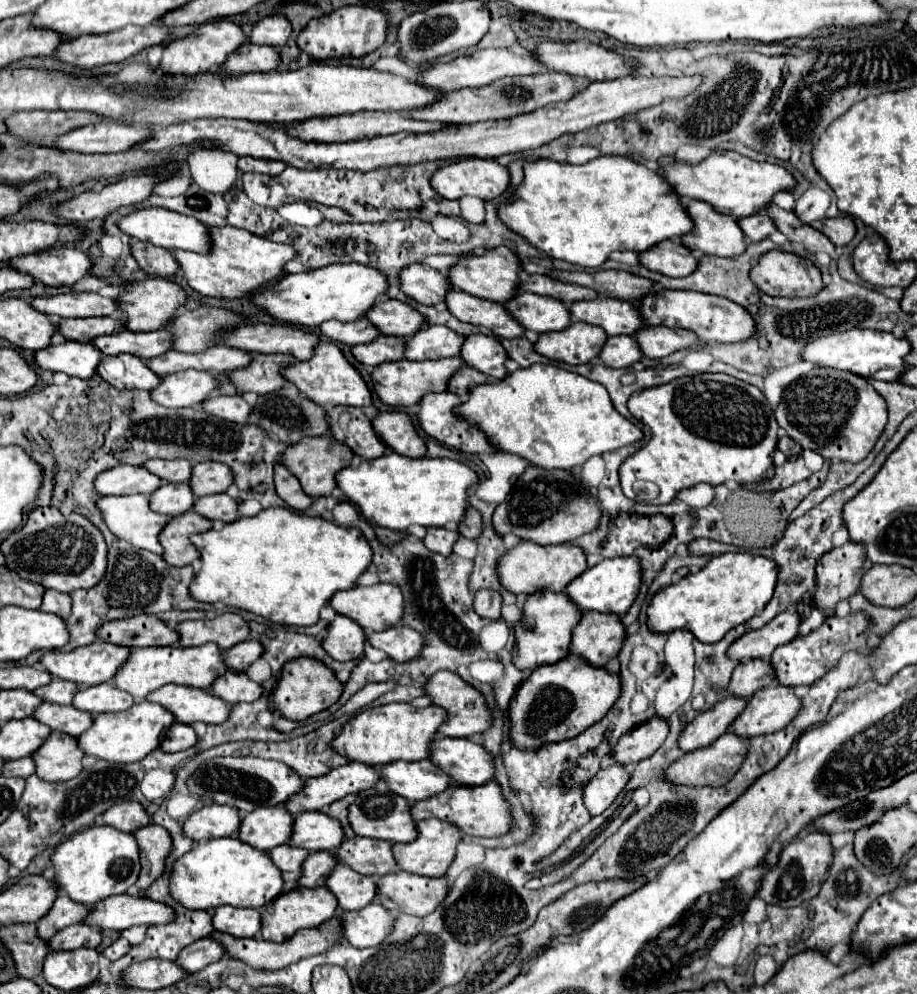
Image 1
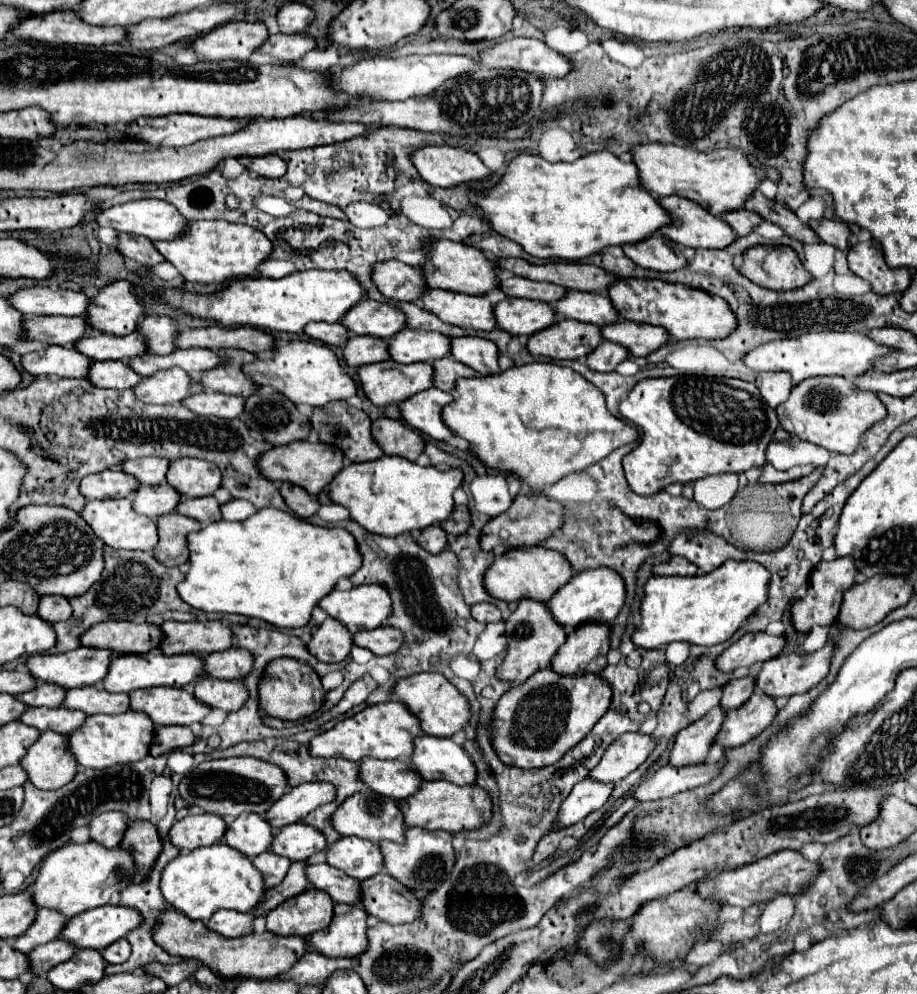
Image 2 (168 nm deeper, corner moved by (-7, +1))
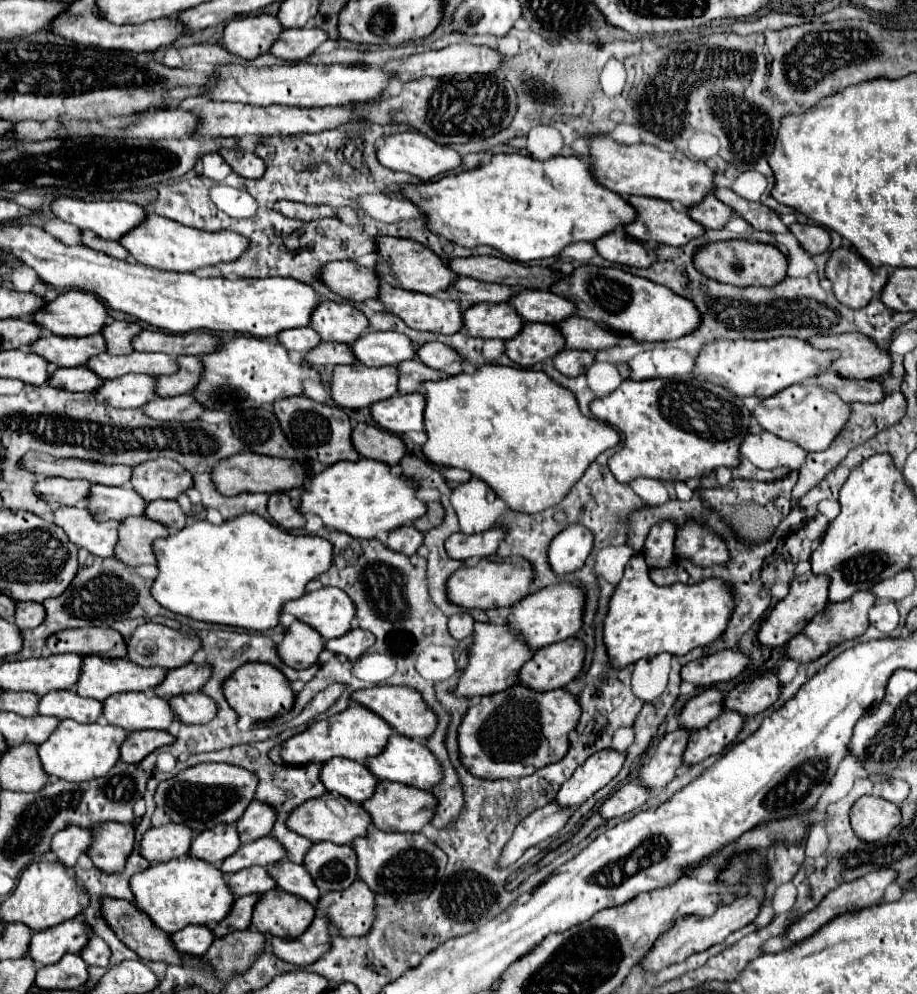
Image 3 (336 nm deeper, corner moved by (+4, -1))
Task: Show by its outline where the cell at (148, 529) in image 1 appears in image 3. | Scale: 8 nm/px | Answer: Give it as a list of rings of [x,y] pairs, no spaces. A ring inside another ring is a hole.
[[[57,507],[53,523],[65,531],[73,545],[97,557],[113,557],[119,521],[95,521],[85,507]]]

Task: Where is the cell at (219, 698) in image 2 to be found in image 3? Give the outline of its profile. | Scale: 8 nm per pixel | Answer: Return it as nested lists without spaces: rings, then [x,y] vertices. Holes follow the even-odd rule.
[[[199,691],[173,697],[169,707],[175,713],[177,721],[183,725],[203,725],[217,715],[217,705],[213,705],[213,699],[203,697]]]

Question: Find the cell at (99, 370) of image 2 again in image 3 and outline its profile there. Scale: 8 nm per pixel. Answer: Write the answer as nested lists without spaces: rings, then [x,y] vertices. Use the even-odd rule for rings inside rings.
[[[81,365],[81,367],[67,367],[67,369],[65,367],[51,369],[47,383],[55,389],[89,391],[91,393],[91,389],[97,389],[101,379],[93,371],[89,371],[85,365]]]

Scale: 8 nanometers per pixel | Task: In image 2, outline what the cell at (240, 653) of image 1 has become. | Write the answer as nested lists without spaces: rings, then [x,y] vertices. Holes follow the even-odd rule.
[[[242,647],[210,653],[204,659],[204,671],[216,679],[244,679],[250,675],[254,655]]]

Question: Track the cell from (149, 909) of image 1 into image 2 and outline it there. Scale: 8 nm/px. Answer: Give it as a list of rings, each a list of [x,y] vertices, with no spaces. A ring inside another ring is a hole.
[[[108,903],[104,907],[96,907],[96,911],[84,911],[84,915],[70,919],[60,937],[82,949],[100,949],[126,937],[140,925],[140,917],[142,915],[136,909]]]

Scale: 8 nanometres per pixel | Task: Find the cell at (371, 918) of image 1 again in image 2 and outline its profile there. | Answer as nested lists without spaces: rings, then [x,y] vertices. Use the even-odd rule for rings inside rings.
[[[338,903],[330,927],[308,937],[308,945],[332,957],[356,957],[368,949],[368,913],[358,905]]]

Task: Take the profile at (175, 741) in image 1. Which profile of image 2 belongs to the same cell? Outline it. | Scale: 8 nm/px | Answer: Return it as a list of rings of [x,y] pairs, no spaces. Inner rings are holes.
[[[156,727],[156,739],[152,741],[150,755],[158,757],[176,749],[190,747],[196,741],[196,735],[190,727]]]

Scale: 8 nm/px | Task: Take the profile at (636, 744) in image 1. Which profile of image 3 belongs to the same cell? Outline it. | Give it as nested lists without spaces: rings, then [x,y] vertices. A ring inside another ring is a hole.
[[[613,749],[597,751],[561,785],[555,803],[563,809],[577,809],[621,771],[623,761],[625,753],[613,753]]]

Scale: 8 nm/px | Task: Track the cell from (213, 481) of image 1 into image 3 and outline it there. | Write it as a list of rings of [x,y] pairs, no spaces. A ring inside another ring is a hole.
[[[153,459],[133,467],[131,485],[149,503],[155,499],[175,499],[193,485],[193,479],[177,461]]]

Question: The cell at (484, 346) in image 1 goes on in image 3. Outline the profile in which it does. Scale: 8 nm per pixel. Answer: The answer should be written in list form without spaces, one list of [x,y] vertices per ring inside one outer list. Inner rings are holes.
[[[425,343],[425,345],[417,347],[415,357],[421,363],[425,363],[427,367],[431,367],[443,375],[461,373],[461,357],[457,357],[457,353],[453,353],[453,349],[441,345],[441,343]]]

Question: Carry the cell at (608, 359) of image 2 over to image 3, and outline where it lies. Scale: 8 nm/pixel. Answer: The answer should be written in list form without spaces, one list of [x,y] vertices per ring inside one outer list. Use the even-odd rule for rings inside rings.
[[[563,349],[561,353],[557,353],[557,357],[553,357],[553,365],[559,373],[567,375],[567,377],[577,377],[581,373],[585,373],[587,367],[591,367],[591,363],[595,361],[593,353],[585,353],[585,351],[571,351],[571,349]]]

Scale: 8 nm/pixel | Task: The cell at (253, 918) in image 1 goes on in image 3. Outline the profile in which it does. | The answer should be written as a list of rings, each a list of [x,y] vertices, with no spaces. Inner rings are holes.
[[[189,925],[177,933],[171,933],[169,937],[181,955],[191,957],[203,957],[213,943],[213,933],[209,933],[209,927],[205,925]]]

